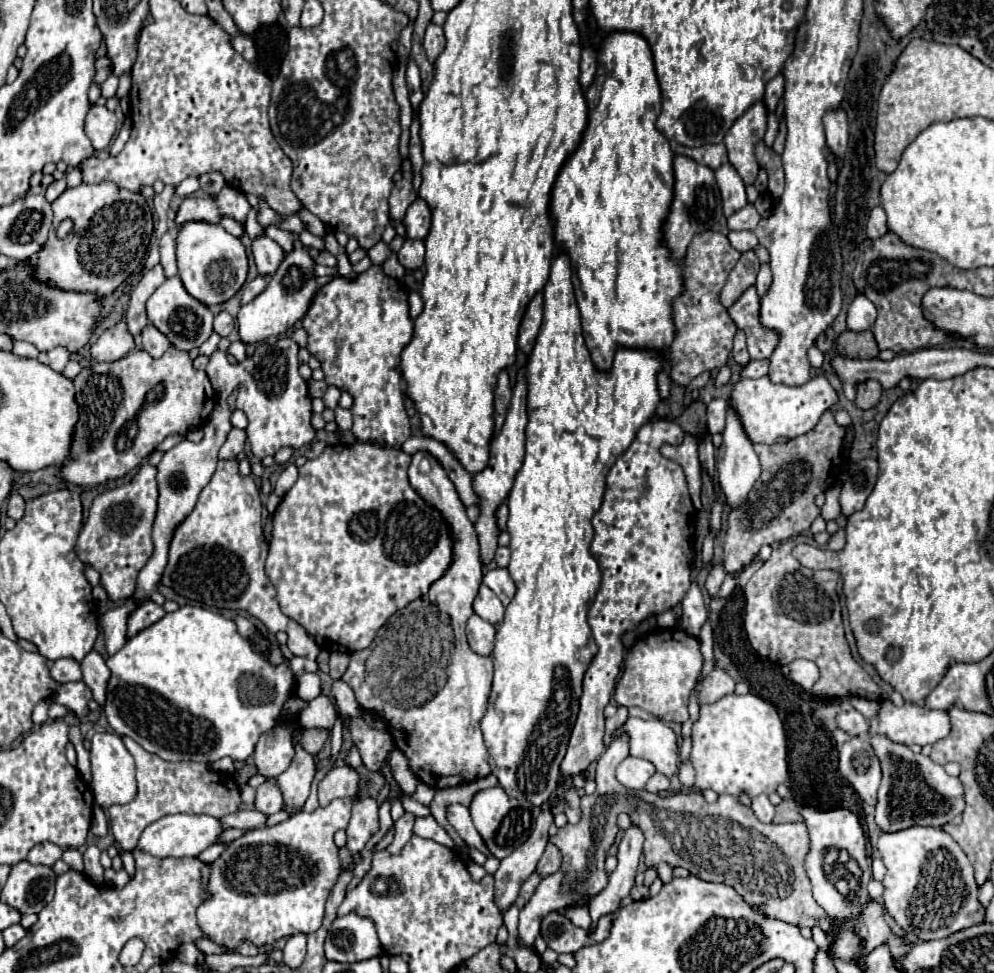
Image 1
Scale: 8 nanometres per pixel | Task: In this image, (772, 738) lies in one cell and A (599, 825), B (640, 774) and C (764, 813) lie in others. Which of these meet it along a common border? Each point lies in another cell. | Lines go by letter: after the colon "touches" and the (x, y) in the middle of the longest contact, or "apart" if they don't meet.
A: touches (728, 794)
B: apart
C: touches (759, 794)

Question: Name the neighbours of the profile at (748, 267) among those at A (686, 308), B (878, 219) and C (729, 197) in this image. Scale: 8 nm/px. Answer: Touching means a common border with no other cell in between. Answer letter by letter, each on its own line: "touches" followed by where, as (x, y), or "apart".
A: touches (726, 281)
B: apart
C: apart

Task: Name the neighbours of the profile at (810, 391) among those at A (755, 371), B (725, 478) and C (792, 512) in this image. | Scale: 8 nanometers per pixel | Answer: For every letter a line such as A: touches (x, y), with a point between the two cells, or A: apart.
A: touches (754, 378)
B: touches (734, 410)
C: touches (796, 435)

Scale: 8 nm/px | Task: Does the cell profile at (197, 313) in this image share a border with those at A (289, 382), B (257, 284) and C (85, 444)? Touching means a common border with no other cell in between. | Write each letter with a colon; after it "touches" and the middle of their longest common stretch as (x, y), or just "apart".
A: touches (205, 340)
B: apart
C: touches (179, 348)

